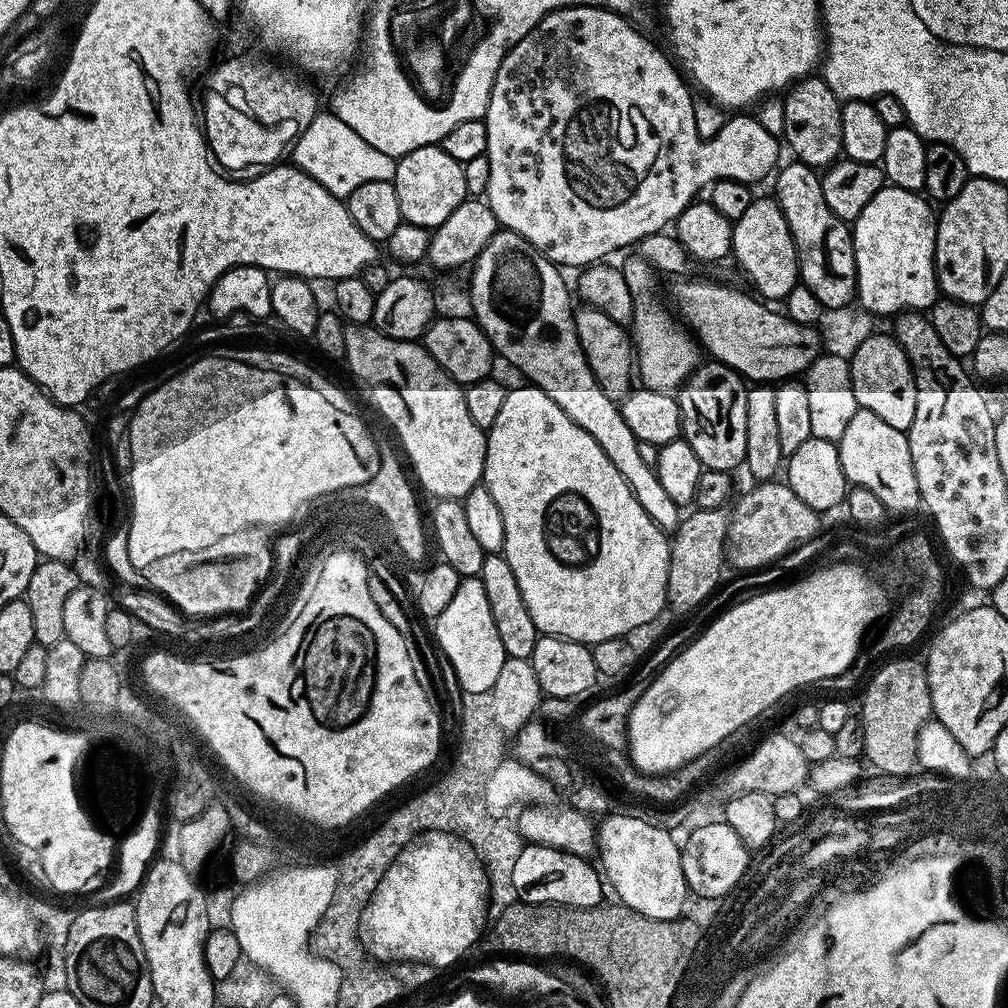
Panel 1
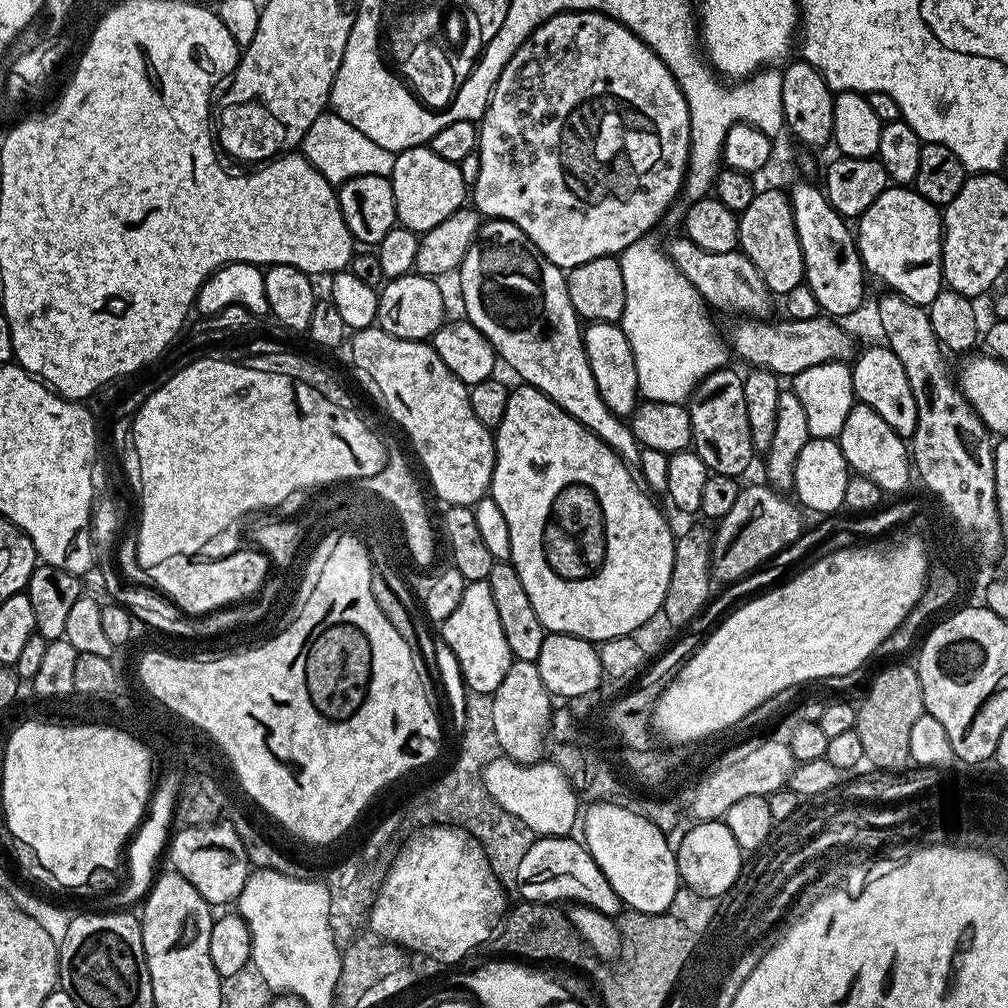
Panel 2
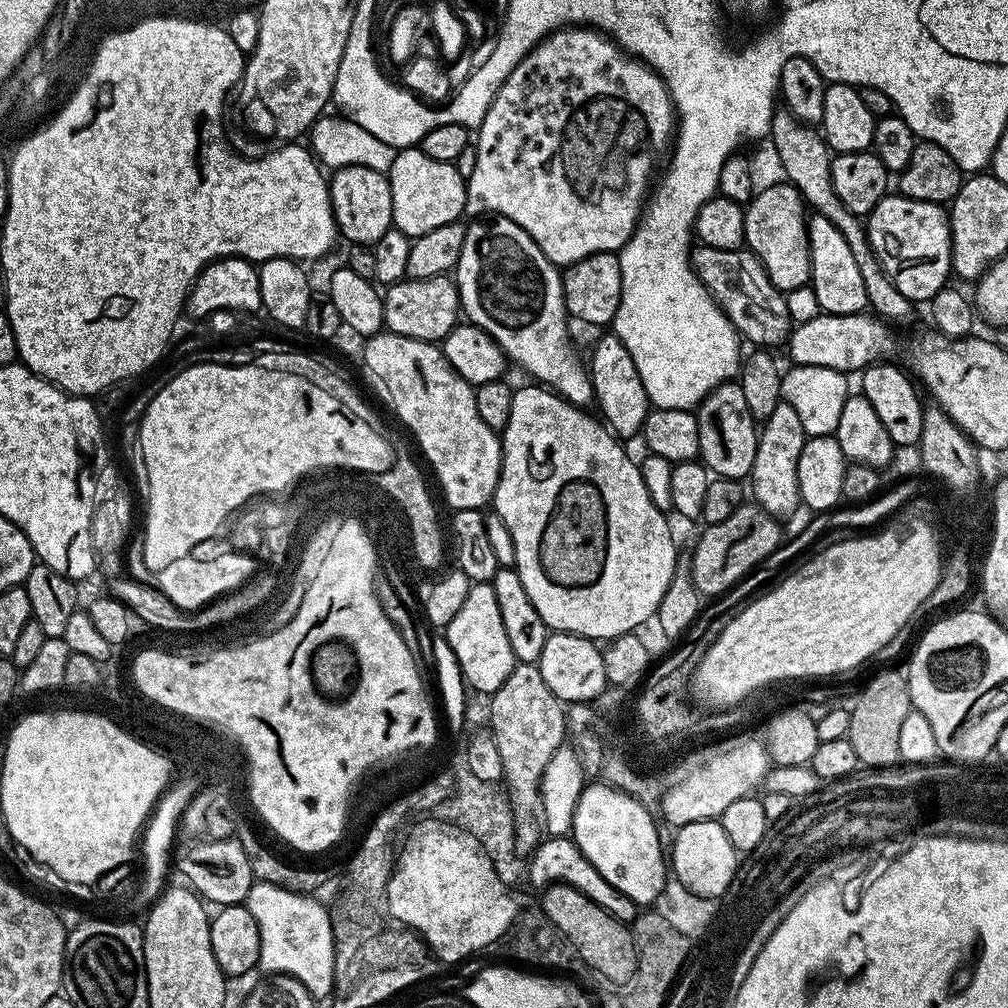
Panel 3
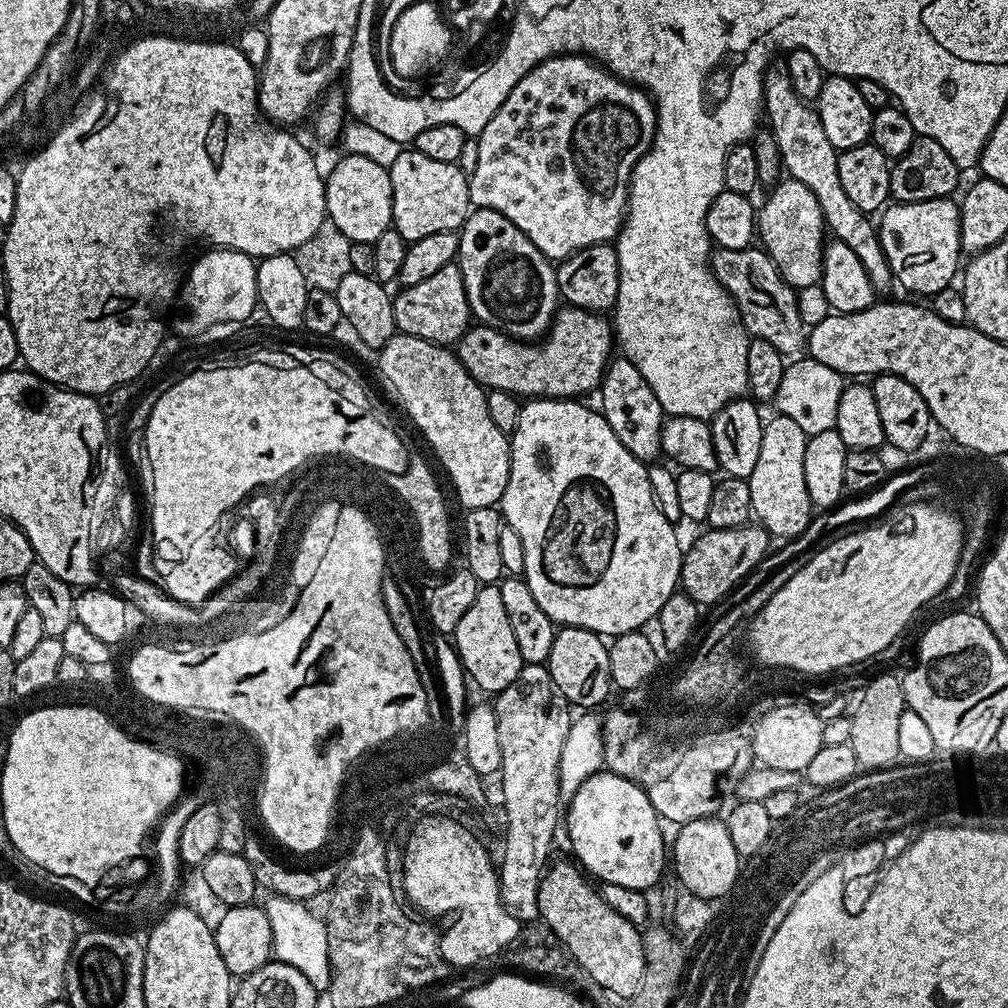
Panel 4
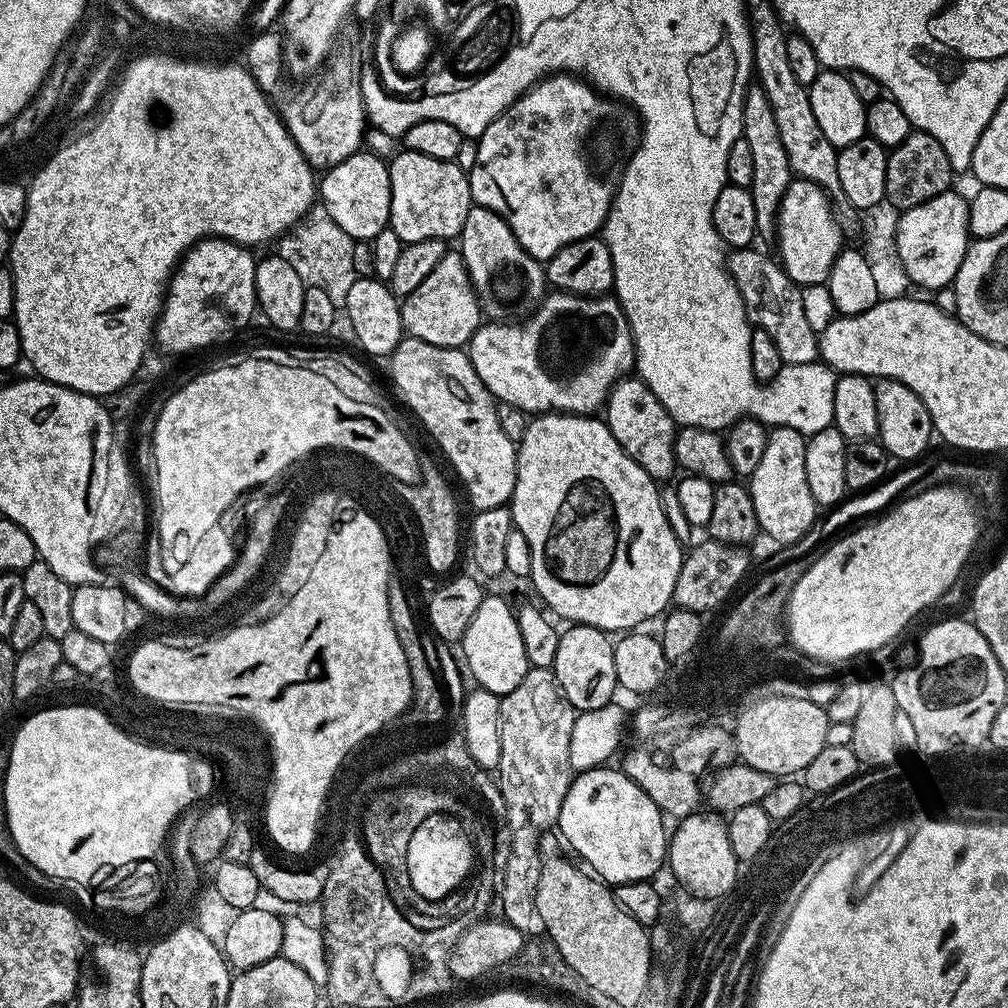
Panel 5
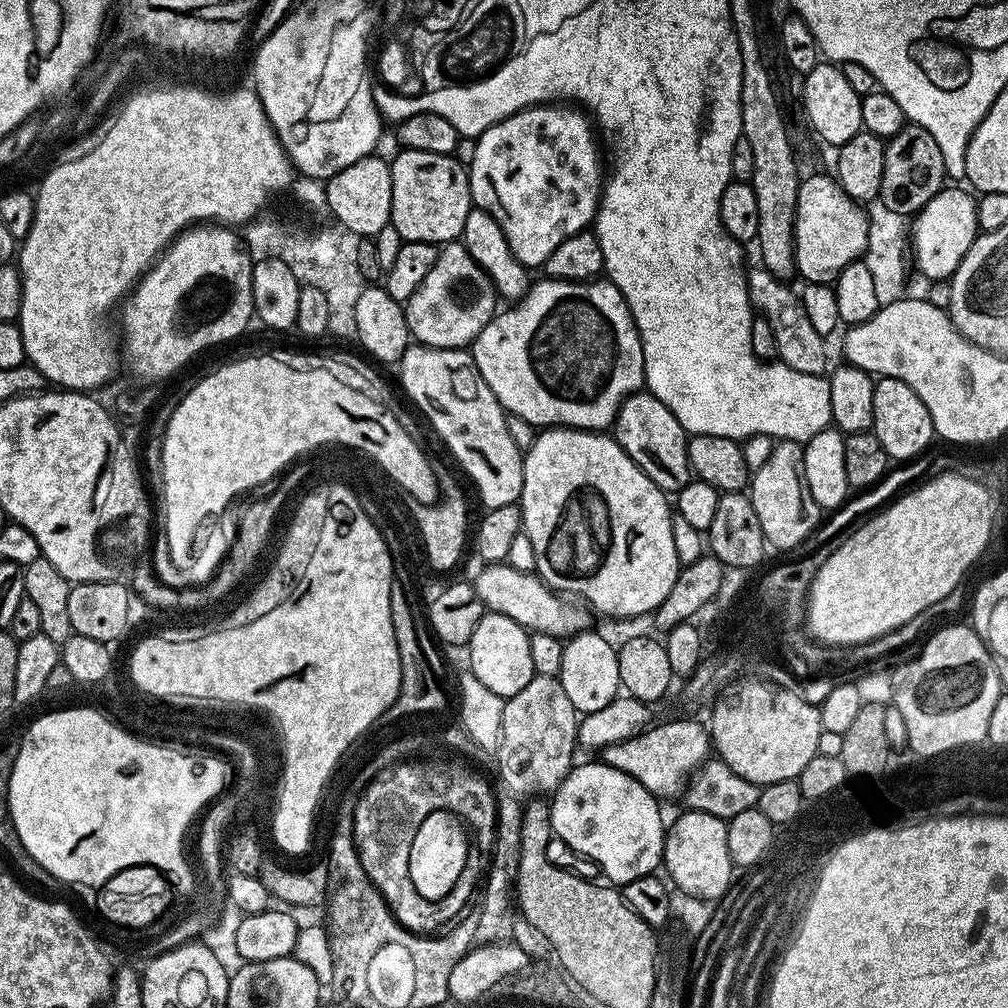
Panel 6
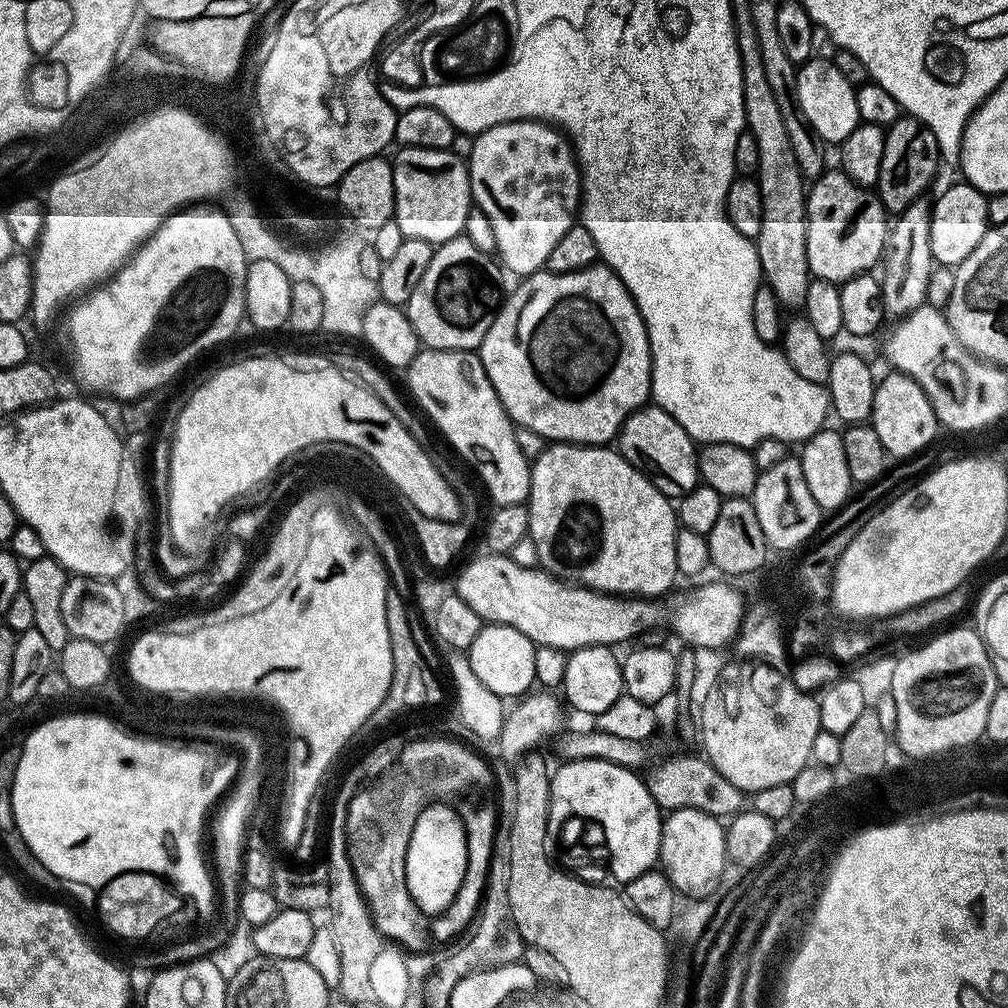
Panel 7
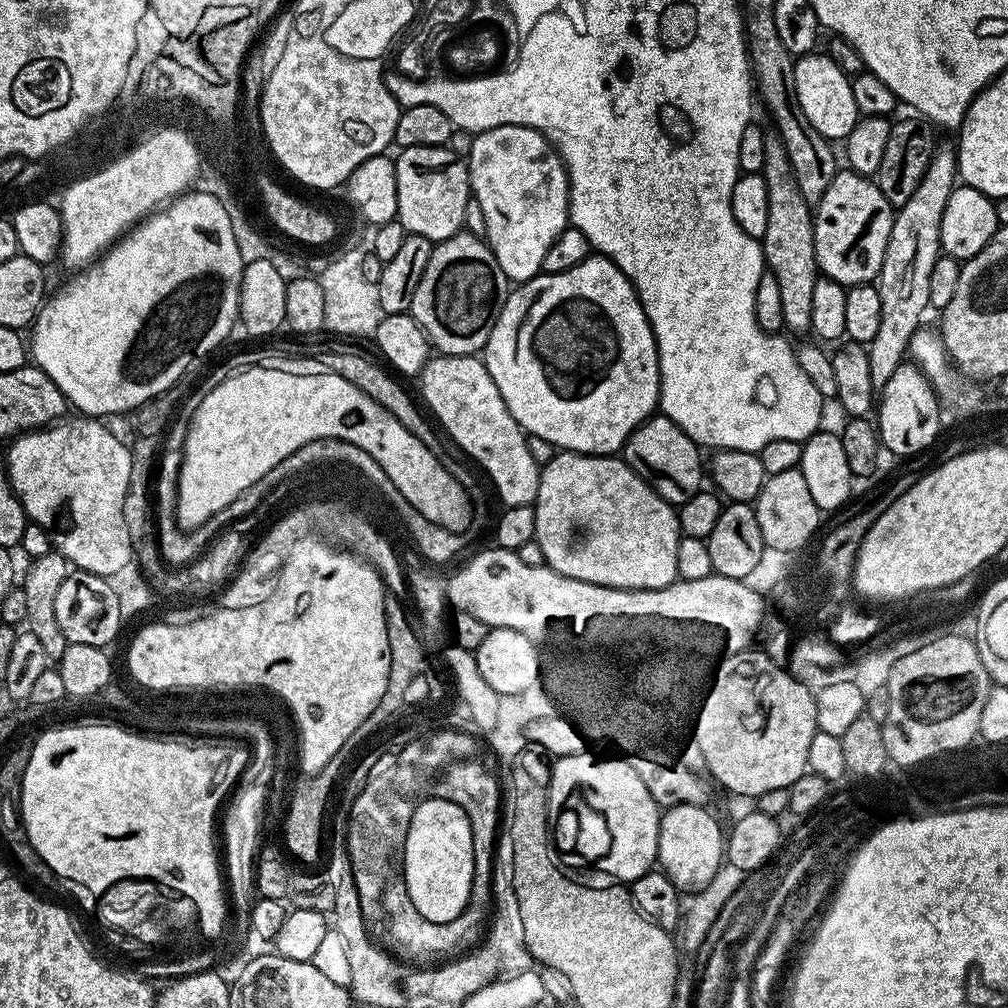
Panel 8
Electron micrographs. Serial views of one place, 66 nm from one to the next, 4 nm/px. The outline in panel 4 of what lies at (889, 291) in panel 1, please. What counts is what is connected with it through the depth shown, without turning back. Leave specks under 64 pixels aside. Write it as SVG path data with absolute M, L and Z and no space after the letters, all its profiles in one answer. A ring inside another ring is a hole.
M952 198L902 204L892 202L878 220L882 250L890 262L895 283L908 292L931 298L957 279L961 267L960 210Z

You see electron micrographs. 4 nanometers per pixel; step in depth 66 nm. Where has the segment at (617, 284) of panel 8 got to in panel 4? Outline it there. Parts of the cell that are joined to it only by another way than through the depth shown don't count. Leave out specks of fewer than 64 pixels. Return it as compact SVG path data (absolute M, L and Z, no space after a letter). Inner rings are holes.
M561 307L547 328L546 335L539 342L513 339L496 328L472 326L458 341L458 355L471 376L481 386L487 386L489 389L497 388L521 398L555 398L557 400L584 398L587 392L595 393L599 389L600 382L604 379L604 370L614 356L612 353L612 348L614 352L614 328L604 319L605 317L599 312Z

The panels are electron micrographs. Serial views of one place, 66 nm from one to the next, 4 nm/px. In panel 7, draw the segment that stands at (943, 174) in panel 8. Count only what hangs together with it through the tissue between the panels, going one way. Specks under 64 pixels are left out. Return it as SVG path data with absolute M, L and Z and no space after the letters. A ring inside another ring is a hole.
M921 198L895 217L886 241L884 276L880 280L880 298L889 317L908 316L915 308L925 307L928 299L928 283L934 274L934 261L930 250L930 222L932 209L929 201Z

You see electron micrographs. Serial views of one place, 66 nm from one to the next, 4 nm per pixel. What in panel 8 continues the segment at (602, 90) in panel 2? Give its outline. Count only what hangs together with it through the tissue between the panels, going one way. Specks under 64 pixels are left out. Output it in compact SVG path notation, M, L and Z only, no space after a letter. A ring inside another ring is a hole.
M507 124L475 133L470 140L466 163L471 195L486 218L486 243L500 269L512 282L532 280L541 275L546 250L550 250L554 238L558 238L558 234L562 234L562 230L570 224L568 172L555 148L538 130Z

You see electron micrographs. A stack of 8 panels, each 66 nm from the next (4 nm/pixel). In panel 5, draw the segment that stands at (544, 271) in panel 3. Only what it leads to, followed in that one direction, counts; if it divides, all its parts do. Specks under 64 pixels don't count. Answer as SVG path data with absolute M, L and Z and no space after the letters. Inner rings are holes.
M473 205L467 212L458 243L485 317L496 322L516 322L527 319L539 308L548 288L544 267L522 249L509 224L499 214Z

